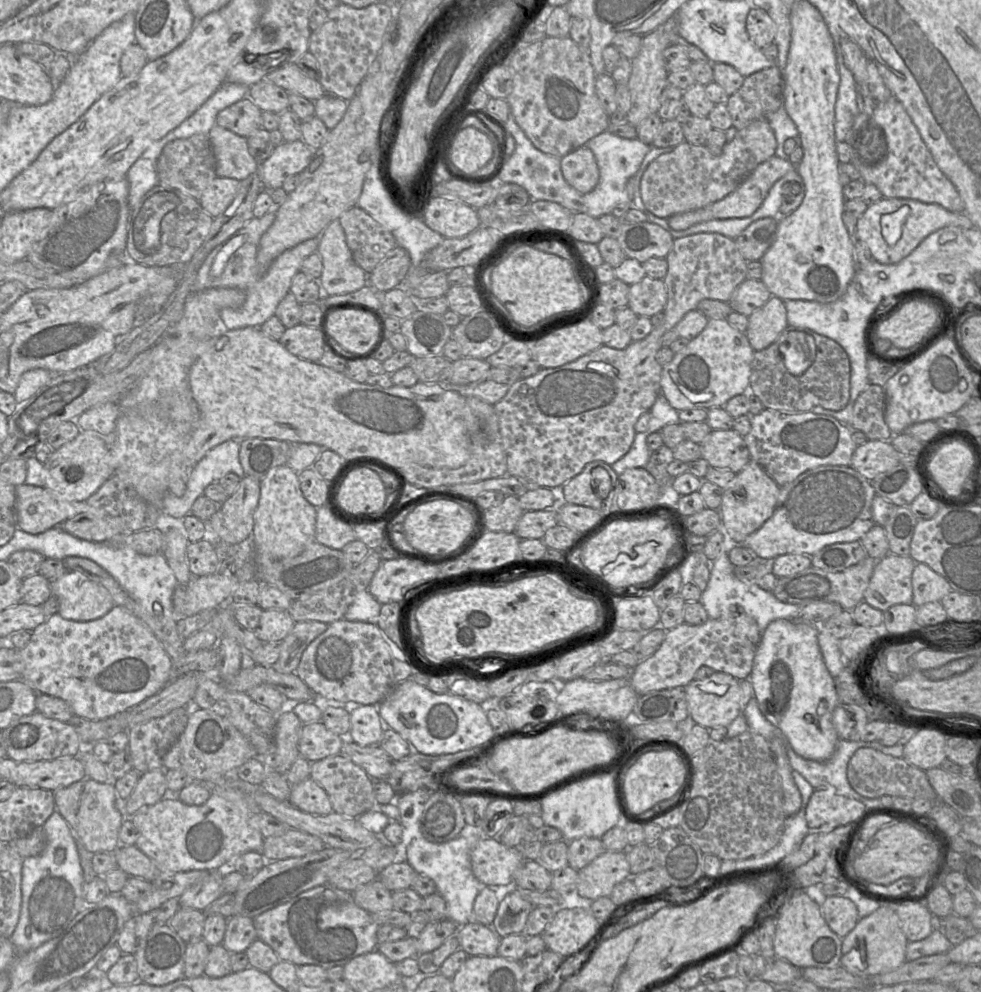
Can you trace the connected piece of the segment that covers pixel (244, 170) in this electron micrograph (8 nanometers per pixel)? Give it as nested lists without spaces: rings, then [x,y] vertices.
[[[216,124],[210,130],[208,138],[218,177],[241,181],[258,170],[259,163],[249,153],[246,138]]]

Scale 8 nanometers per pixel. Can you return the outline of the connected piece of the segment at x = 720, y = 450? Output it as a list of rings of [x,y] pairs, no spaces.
[[[733,428],[712,430],[700,444],[702,458],[713,468],[741,472],[750,462],[750,452],[745,438]]]

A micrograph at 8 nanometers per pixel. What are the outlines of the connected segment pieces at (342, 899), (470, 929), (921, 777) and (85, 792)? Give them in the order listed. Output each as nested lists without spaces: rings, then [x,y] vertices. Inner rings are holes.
[[[328,883],[261,913],[253,922],[257,938],[268,944],[281,961],[296,966],[317,965],[324,969],[344,966],[351,959],[375,950],[378,945],[379,926],[372,915],[355,904],[352,892]]]
[[[469,921],[458,927],[459,946],[468,956],[495,956],[501,938],[491,926]]]
[[[861,747],[855,751],[849,760],[847,778],[852,788],[867,798],[880,798],[883,795],[890,795],[910,799],[924,798],[932,802],[940,802],[925,771],[909,763],[903,757],[885,754],[870,747]]]
[[[84,778],[54,793],[56,810],[74,829],[86,849],[95,853],[113,853],[120,845],[119,830],[124,821],[116,808],[117,792],[114,784]]]

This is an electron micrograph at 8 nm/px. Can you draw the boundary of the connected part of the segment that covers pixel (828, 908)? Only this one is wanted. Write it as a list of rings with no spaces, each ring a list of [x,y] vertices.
[[[825,897],[821,905],[821,911],[830,929],[841,939],[848,935],[859,921],[857,906],[848,897]]]

